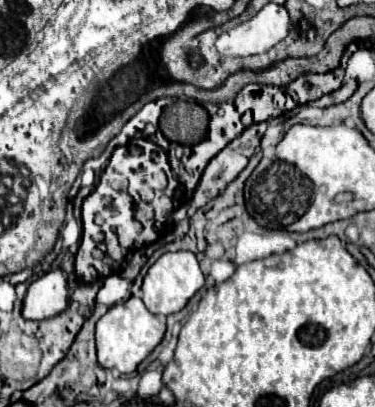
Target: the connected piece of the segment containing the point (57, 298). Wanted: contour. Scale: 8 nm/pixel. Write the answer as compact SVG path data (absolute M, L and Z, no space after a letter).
M61 268L51 270L31 282L23 300L22 316L27 320L45 320L67 310L71 292Z

